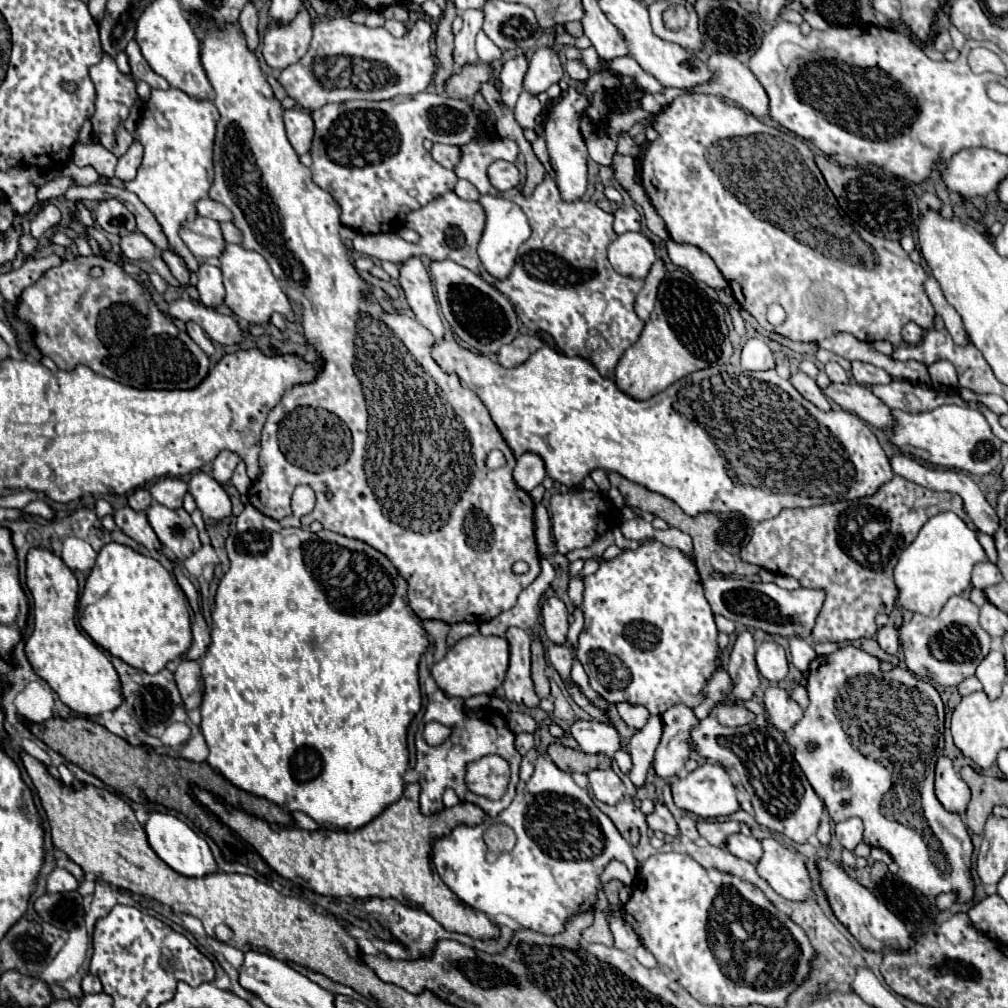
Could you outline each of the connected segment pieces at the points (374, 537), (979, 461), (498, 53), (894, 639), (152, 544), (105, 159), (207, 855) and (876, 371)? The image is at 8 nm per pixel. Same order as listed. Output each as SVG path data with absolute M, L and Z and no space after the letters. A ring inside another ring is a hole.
M190 13L190 19L194 21L194 27L202 33L200 41L200 61L206 71L206 77L214 89L214 105L220 111L220 121L218 121L218 131L216 131L216 143L214 143L214 185L210 189L210 197L224 203L232 213L234 213L234 225L242 231L244 243L242 247L248 247L252 251L258 251L270 265L272 273L280 279L284 293L302 307L302 327L304 335L308 339L308 345L314 349L316 357L322 357L324 365L322 371L316 375L314 381L310 383L300 383L288 389L282 397L282 401L268 413L266 425L262 429L262 451L260 451L260 477L258 481L250 487L252 491L252 505L280 521L284 515L292 515L290 511L290 497L296 485L308 485L316 493L316 505L314 511L304 515L302 527L308 527L312 521L320 521L324 529L340 533L350 539L358 539L386 555L392 565L396 567L398 575L408 583L408 605L420 619L440 619L444 623L484 623L488 619L494 619L502 611L508 611L516 605L516 597L520 591L524 591L540 573L540 555L536 549L536 539L534 539L534 501L532 497L520 489L512 477L512 469L516 465L516 457L512 455L510 447L506 445L504 437L500 435L498 427L490 419L484 403L476 397L474 391L466 389L460 385L460 379L456 373L446 373L440 369L440 365L432 357L432 347L434 347L434 337L428 329L424 329L416 319L400 313L386 313L380 303L374 299L368 299L368 293L372 287L360 277L356 271L354 263L350 261L348 249L340 239L340 205L334 201L334 197L314 185L312 173L306 165L300 163L296 151L292 149L286 131L284 131L284 121L282 121L282 105L274 97L272 87L266 81L266 75L260 69L260 63L254 55L254 51L248 49L244 33L238 23L224 23L218 25L214 23L212 17L202 15L202 13ZM492 449L500 449L506 455L506 465L502 469L488 469L486 467L486 455ZM326 491L332 493L332 499L326 497ZM516 561L526 561L530 565L530 571L526 575L514 575L512 565Z
M942 405L922 413L894 409L892 421L892 429L886 433L888 441L896 445L900 453L908 453L938 467L968 471L972 475L988 475L1000 465L1002 441L992 433L986 417L978 409L970 409L968 405Z
M482 30L476 36L476 50L479 59L484 62L500 59L503 55L501 49L492 43Z
M880 627L878 633L876 633L876 639L880 643L880 647L890 653L890 655L896 655L898 649L900 649L900 643L898 643L898 633L892 629L892 627Z
M122 507L122 509L114 511L114 521L128 537L132 537L136 543L144 545L146 549L150 549L150 551L152 549L156 549L156 551L162 549L162 543L158 541L156 533L152 531L144 513L132 511L130 507Z
M90 141L90 143L76 143L72 147L72 163L76 163L78 167L86 167L92 165L102 177L114 177L114 169L116 169L116 155L112 151L108 151L106 147L102 147L98 141Z
M152 813L148 823L144 825L146 829L146 835L148 835L148 841L150 841L150 847L156 851L156 855L168 863L176 873L184 875L184 877L204 877L204 875L210 875L210 873L216 873L218 871L218 865L216 865L216 859L208 847L208 843L198 837L184 821L180 821L178 817L174 815L168 815L168 813Z
M852 361L852 377L860 385L874 385L874 383L894 381L894 377L888 375L884 369L874 367L870 363L862 363L862 361Z

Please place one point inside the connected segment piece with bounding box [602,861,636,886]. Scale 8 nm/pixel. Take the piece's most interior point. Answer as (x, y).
(616, 870)

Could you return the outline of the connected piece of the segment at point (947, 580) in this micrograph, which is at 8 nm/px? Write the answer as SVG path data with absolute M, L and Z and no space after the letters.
M952 511L932 517L916 535L916 539L902 551L894 567L894 585L898 589L896 603L904 611L936 617L952 595L960 595L970 587L972 567L986 561L986 553L978 543L974 531Z

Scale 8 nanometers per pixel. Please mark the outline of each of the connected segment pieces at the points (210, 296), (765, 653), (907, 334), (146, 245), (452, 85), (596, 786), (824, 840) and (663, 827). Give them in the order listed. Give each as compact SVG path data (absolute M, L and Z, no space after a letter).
M200 265L198 269L198 297L200 303L208 309L216 309L224 303L224 285L222 285L222 273L218 267L212 265Z
M764 641L756 649L756 663L758 671L770 681L778 683L788 675L788 659L782 645L774 641Z
M908 323L904 329L902 329L902 337L904 337L904 343L910 343L910 345L916 345L920 339L922 339L922 329L916 325L916 323Z
M132 233L132 235L122 237L120 247L122 247L122 253L130 261L136 261L136 259L150 261L156 255L156 245L144 233Z
M472 65L464 75L452 75L446 83L446 93L454 99L472 99L482 83L492 79L492 67L488 65Z
M596 769L588 773L590 787L598 801L606 805L616 805L624 797L624 783L612 769Z
M824 815L822 823L820 823L820 827L818 827L818 833L816 833L816 837L818 837L818 841L820 841L822 845L828 845L828 843L830 843L830 837L832 837L830 827L832 827L832 825L830 825L830 817Z
M658 803L656 811L652 815L648 815L646 819L648 819L648 827L652 831L662 831L664 835L670 835L670 837L678 835L678 823L676 823L676 819L672 817L672 813L668 811L666 805Z

